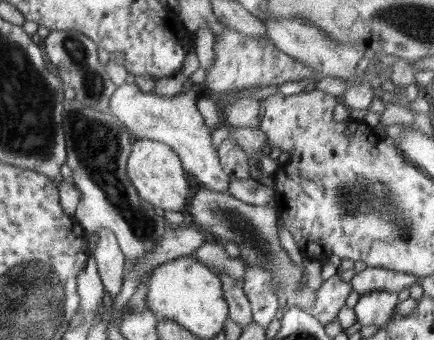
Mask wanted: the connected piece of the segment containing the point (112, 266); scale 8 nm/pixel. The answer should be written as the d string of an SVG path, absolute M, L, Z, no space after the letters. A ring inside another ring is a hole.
M101 228L96 233L98 239L95 243L95 252L89 255L95 258L104 289L109 291L115 301L121 291L124 274L127 271L125 255L119 249L119 242L111 230Z

